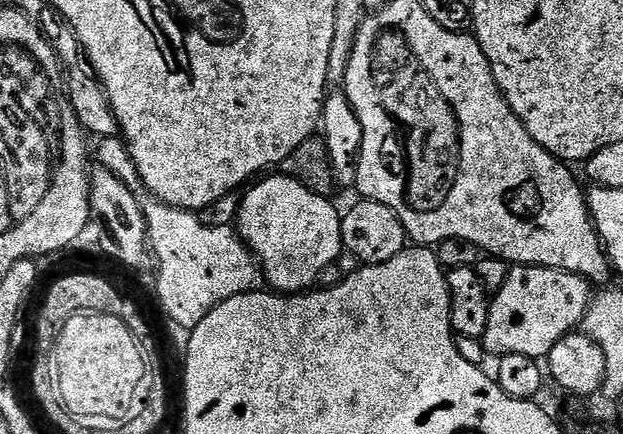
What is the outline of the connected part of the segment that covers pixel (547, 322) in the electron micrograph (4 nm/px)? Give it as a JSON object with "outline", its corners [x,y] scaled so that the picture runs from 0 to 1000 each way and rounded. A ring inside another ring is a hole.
{"outline":[[[823,613],[815,622],[804,666],[790,675],[785,696],[782,760],[775,776],[780,813],[791,825],[839,816],[867,832],[899,781],[937,740],[949,657],[937,636],[889,618]]]}

